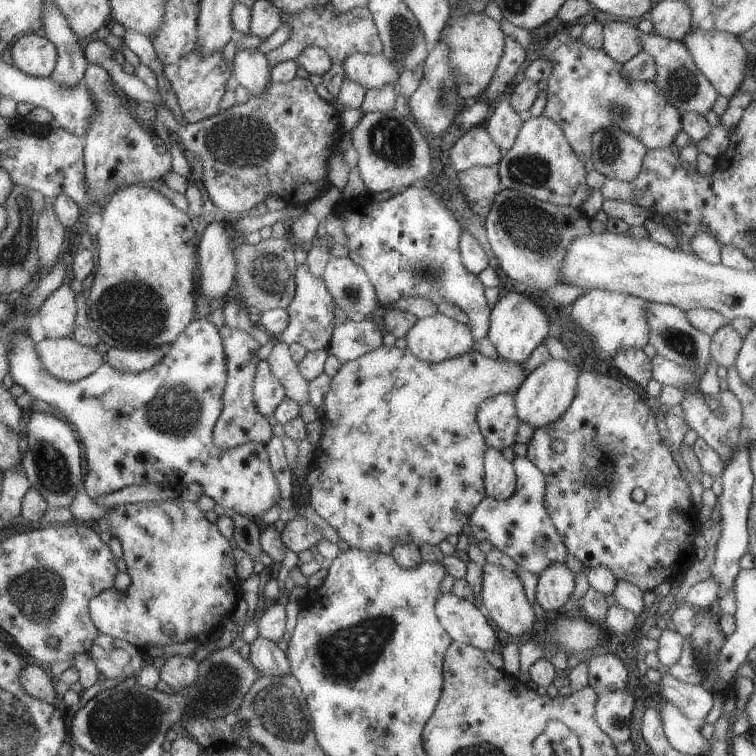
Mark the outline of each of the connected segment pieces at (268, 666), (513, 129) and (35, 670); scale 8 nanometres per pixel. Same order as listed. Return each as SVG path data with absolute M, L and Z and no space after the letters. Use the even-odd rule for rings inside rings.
M256 637L250 643L249 661L261 676L280 676L291 672L287 654L278 645L264 637Z
M510 96L496 103L494 114L487 126L494 142L504 153L515 145L517 134L523 125L520 115L512 108L509 98Z
M38 662L25 664L19 674L20 684L24 690L34 698L54 704L56 702L56 688L52 677Z

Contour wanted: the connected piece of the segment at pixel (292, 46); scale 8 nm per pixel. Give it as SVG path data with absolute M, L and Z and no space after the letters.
M330 2L325 7L317 7L316 9L307 7L295 15L289 15L288 13L282 13L281 15L283 24L286 23L292 27L292 34L284 44L265 54L270 68L284 61L295 60L306 46L323 48L330 55L334 64L342 66L345 58L352 53L377 55L383 52L383 42L368 7L356 7L350 12L337 15L333 11L333 5Z

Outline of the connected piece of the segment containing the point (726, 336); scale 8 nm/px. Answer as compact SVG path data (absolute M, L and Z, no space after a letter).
M729 322L711 336L711 358L720 366L728 368L736 362L743 345L743 336Z

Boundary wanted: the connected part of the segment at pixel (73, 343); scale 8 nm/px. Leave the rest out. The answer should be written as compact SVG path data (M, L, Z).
M73 337L46 338L36 348L46 372L68 382L90 376L105 360L96 347L80 344Z

